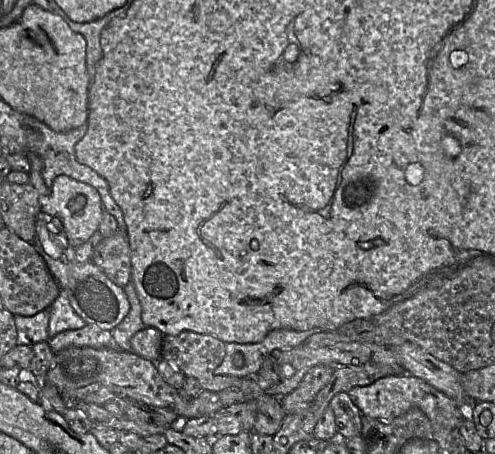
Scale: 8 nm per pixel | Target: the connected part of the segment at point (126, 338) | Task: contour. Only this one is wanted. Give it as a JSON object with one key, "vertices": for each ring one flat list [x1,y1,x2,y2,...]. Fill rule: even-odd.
{"vertices":[[132,280,128,282,124,290,129,300,130,310,126,317,111,331,120,350,131,352,132,337,146,326,141,318,141,304]]}

